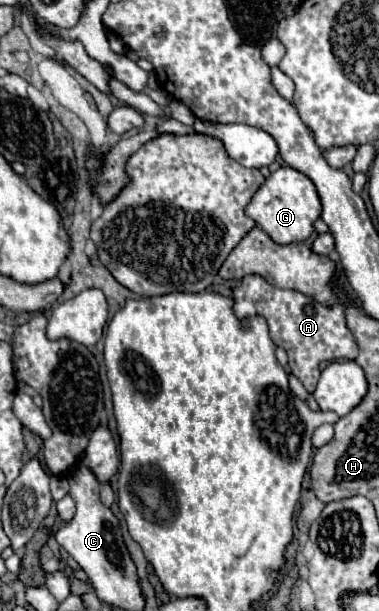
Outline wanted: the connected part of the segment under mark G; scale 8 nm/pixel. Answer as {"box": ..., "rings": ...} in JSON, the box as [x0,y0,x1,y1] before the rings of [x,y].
{"box":[246,167,322,245],"rings":[[[292,167],[276,169],[266,183],[254,193],[252,201],[246,207],[246,215],[262,227],[272,241],[286,245],[286,243],[302,243],[314,233],[314,221],[320,217],[322,205],[314,183],[300,171]]]}

